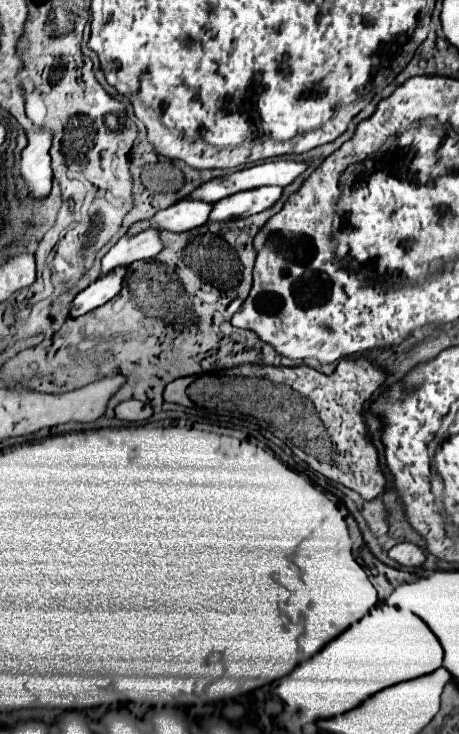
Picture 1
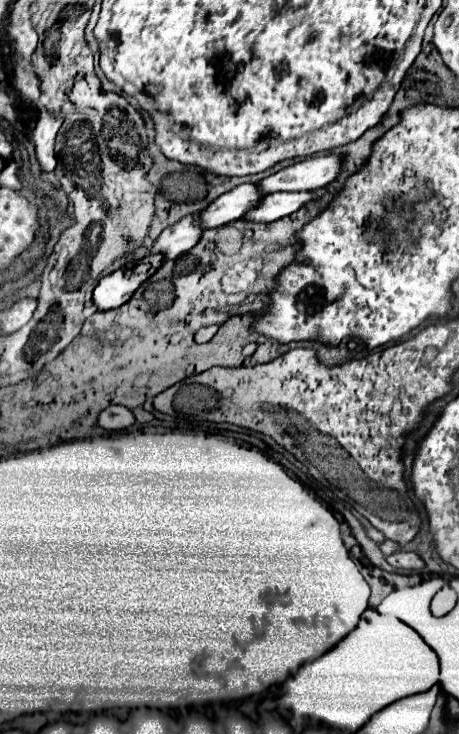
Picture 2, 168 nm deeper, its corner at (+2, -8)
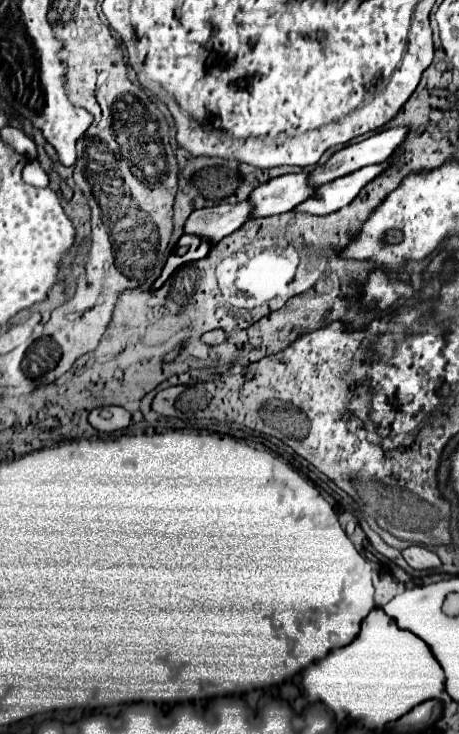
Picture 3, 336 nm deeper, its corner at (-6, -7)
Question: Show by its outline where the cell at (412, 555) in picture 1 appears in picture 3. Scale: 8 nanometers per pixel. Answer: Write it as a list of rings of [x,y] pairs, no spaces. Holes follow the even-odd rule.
[[[411,545],[407,547],[403,553],[403,559],[413,567],[413,569],[437,569],[441,567],[441,559],[427,547],[421,547],[421,545]]]

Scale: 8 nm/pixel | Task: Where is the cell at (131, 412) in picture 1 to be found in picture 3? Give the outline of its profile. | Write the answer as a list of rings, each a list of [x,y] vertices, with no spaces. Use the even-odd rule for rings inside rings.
[[[117,405],[111,407],[99,407],[95,411],[89,413],[89,423],[97,429],[97,431],[117,431],[117,429],[125,429],[131,425],[131,415]]]

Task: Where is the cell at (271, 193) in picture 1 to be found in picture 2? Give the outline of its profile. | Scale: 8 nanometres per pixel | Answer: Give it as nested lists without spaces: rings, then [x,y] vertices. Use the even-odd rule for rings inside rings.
[[[311,190],[311,192],[275,192],[267,194],[261,202],[259,208],[253,208],[247,212],[245,220],[255,220],[255,222],[275,222],[283,216],[289,216],[297,212],[301,206],[319,200],[327,190]]]

